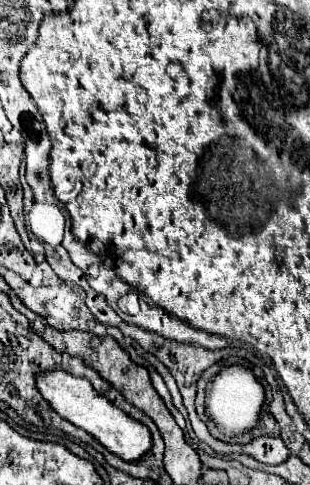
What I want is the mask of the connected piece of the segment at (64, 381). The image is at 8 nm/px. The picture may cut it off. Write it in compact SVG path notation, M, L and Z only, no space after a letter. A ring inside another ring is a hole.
M50 371L50 373L42 373L38 375L38 391L44 395L44 399L52 405L52 409L66 421L70 421L72 425L88 431L94 439L98 439L108 451L116 453L118 457L126 459L126 461L136 461L140 459L146 449L152 447L152 439L148 429L134 421L132 417L126 417L126 413L122 413L118 407L110 405L98 391L94 391L94 387L82 379L82 377L74 377L66 371Z

